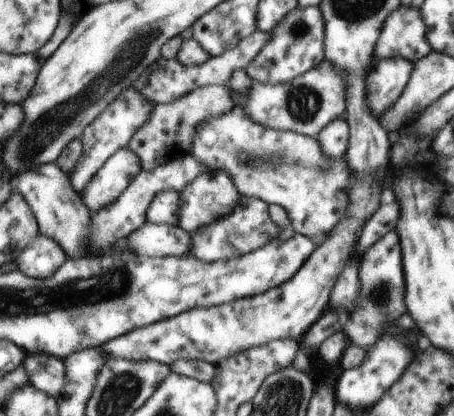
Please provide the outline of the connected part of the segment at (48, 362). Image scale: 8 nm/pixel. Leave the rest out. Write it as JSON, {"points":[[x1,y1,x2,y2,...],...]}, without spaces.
{"points":[[26,354,23,370,28,374,30,384,49,396,59,396,66,383,66,366,62,360,48,354]]}

